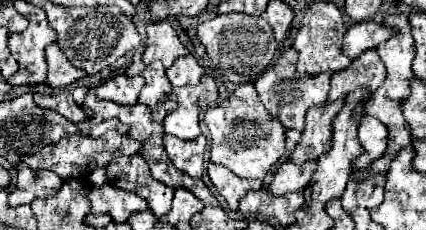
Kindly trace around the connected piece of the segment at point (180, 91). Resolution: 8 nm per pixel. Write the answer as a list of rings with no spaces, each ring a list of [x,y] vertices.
[[[203,75],[201,83],[195,87],[175,87],[169,97],[173,97],[179,107],[165,117],[165,133],[171,133],[179,139],[197,139],[201,135],[199,115],[215,89],[217,85],[209,75]]]

